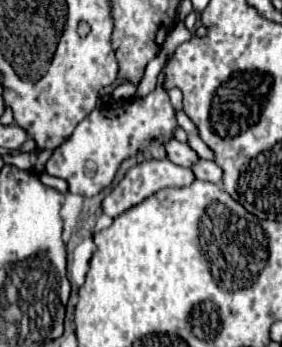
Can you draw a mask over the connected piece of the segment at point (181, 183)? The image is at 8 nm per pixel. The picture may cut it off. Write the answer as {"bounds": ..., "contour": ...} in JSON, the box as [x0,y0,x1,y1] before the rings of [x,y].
{"bounds":[103,159,195,217],"contour":[[[147,159],[145,163],[129,169],[123,181],[103,199],[103,213],[117,217],[123,211],[139,205],[165,187],[187,187],[195,181],[195,175],[187,167],[179,167],[169,159]]]}

